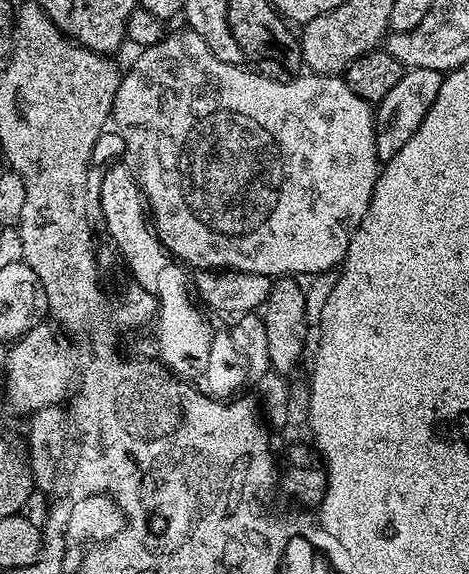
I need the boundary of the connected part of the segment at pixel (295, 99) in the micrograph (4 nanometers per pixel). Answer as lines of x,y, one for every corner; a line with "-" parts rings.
188,28
180,29
181,30
175,31
174,34
173,31
166,33
165,38
159,40
159,44
146,46
138,53
141,55
134,60
133,67
131,67
129,71
126,69
124,73
122,73
121,83
113,97
113,113
111,115
112,125
125,141
125,154
128,155
128,157
133,157
131,166
135,171
137,183
141,187
141,192
144,195
144,201
151,211
151,226
158,240
177,262
189,268
191,268
191,266
198,266
201,270
209,270
208,272
238,270
239,272
258,274
259,276
267,276
270,280
276,280
282,276
302,276
301,274
316,276
324,272
324,270
337,270
345,260
345,253
351,244
351,236
359,228
363,216
367,216
367,208
371,204
371,196
373,195
373,189
377,183
379,163
377,161
377,153
375,152
375,128
373,127
375,121
374,107
370,105
370,103
364,102
364,100
345,83
344,77
305,72
289,82
280,82
274,78
266,78
264,74
257,73
256,69
248,68
249,70
245,70
246,67
244,65
236,66
235,64
223,64
223,60
215,60
211,48
207,48
207,44
203,44
203,36
199,36
199,32
195,32

